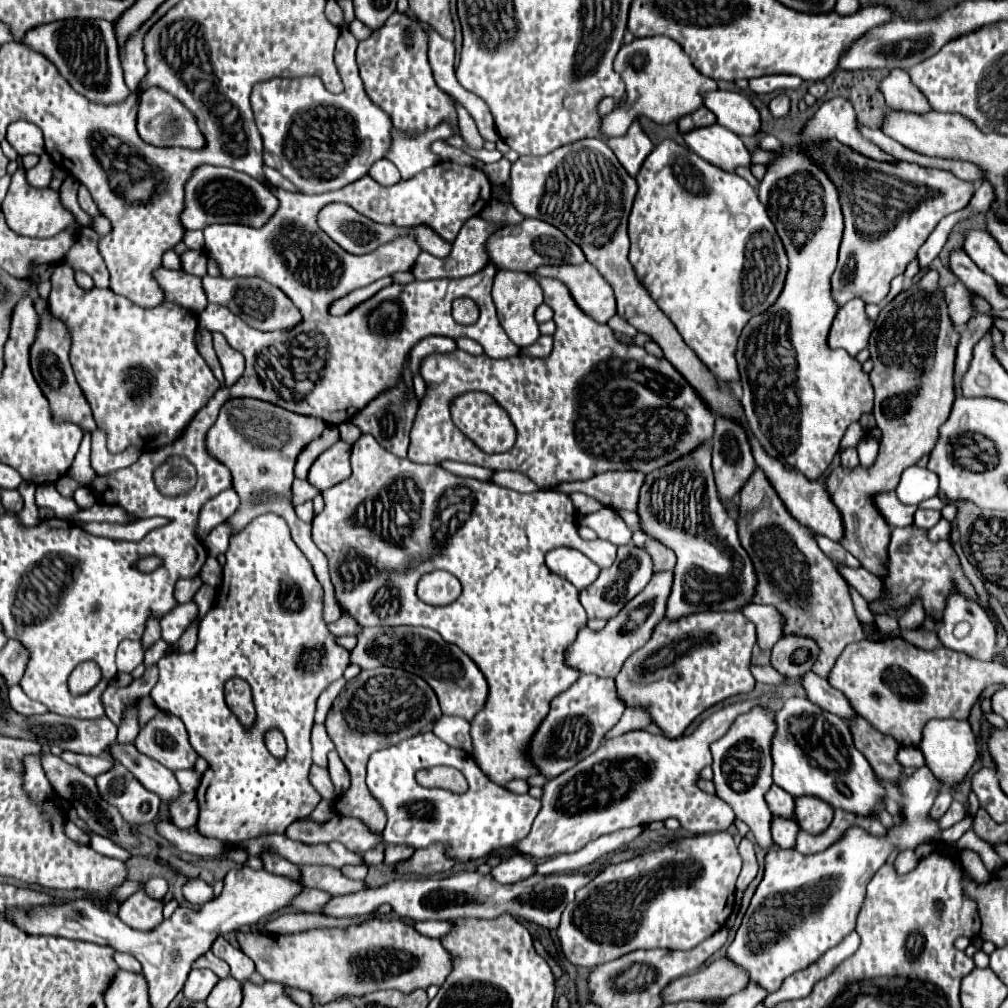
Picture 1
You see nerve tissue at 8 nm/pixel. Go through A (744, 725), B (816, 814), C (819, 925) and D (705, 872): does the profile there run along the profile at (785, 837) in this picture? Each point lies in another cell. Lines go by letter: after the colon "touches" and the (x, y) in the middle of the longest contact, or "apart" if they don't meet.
A: touches (771, 832)
B: touches (797, 823)
C: touches (785, 848)
D: apart

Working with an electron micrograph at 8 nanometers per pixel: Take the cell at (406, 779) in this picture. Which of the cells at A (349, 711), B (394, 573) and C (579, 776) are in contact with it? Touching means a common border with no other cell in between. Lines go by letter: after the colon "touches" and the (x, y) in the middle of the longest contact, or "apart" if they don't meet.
A: touches (365, 773)
B: touches (484, 772)
C: touches (531, 826)

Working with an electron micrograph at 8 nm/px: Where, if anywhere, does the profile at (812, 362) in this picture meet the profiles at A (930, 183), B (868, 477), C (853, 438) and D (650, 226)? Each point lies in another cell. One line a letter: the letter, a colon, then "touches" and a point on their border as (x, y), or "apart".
A: touches (841, 213)
B: touches (873, 391)
C: touches (844, 434)
D: touches (783, 282)

